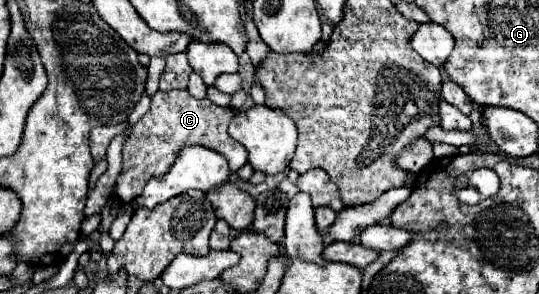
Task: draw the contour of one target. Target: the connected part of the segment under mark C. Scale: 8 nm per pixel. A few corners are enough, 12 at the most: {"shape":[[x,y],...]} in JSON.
{"shape":[[186,89],[152,95],[126,135],[120,203],[168,173],[184,145],[224,155],[248,153],[226,131],[230,107]]}

